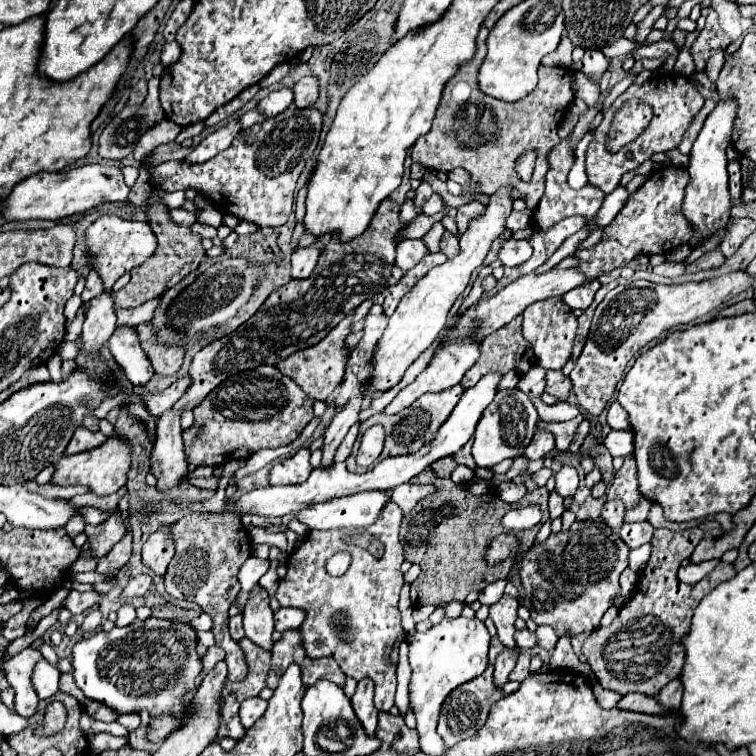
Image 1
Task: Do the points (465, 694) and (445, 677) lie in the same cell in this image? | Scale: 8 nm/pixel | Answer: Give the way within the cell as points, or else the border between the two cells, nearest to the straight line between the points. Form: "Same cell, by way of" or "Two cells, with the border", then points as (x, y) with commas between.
Two cells, with the border (448, 748), (436, 730), (443, 703), (459, 685), (464, 685), (467, 681), (482, 675), (488, 664)

